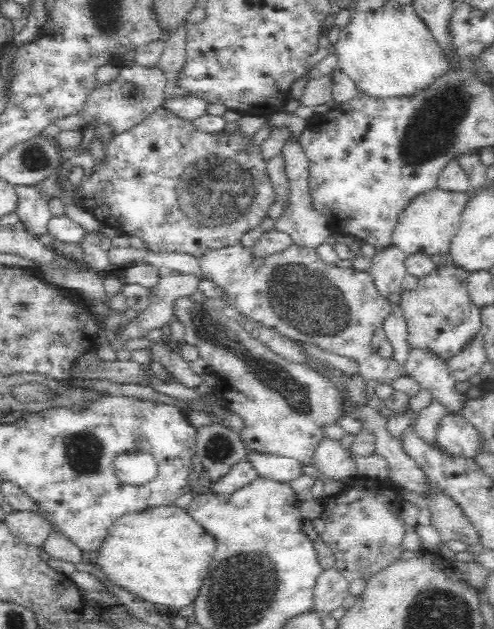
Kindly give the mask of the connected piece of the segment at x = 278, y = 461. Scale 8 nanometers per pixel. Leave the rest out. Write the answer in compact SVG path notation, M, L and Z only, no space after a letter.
M250 451L247 459L255 463L255 469L260 477L276 480L277 482L288 484L295 478L302 478L302 464L289 457L275 456L273 454L261 454L257 451Z

